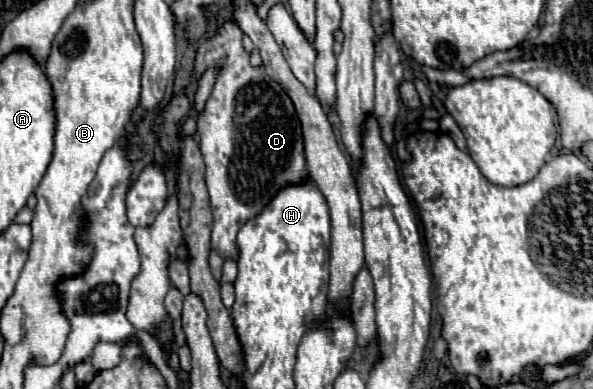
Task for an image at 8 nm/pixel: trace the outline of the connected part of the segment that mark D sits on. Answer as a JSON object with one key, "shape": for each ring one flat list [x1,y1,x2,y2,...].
{"shape":[[228,22,218,32,200,42,196,58,194,58,194,78,200,78,206,68,220,66,220,76,214,84,214,90,206,102,202,118,198,120,198,136,200,136,200,150,206,164,206,186,210,194,214,226,212,226,212,250,220,254,222,260,238,260,238,246,236,234,238,230,252,218,256,218,270,200,286,186,302,184,310,180,304,146,302,146,302,130,300,120,296,116,294,104,272,78,268,78,264,66,254,68,250,64,250,56,242,46,242,30]]}

